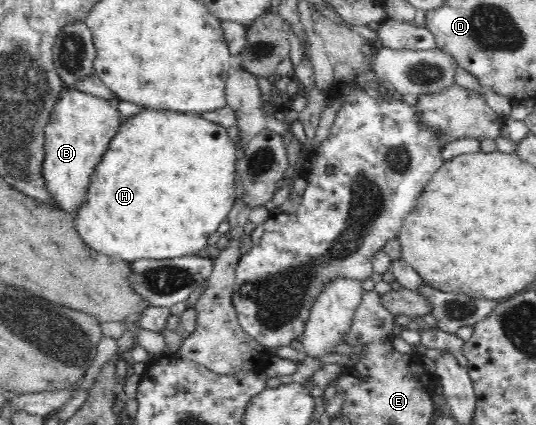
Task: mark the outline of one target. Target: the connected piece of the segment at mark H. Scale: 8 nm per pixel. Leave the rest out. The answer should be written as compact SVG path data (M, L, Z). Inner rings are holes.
M147 107L141 113L135 113L129 118L123 118L114 133L112 140L102 153L99 163L94 167L86 185L84 200L73 212L72 217L84 242L111 257L121 257L127 262L137 259L175 259L175 257L194 256L207 246L209 236L217 231L219 224L227 220L228 213L235 204L235 168L237 163L235 143L227 134L227 128L204 119L200 114L188 114L177 110L166 110Z

